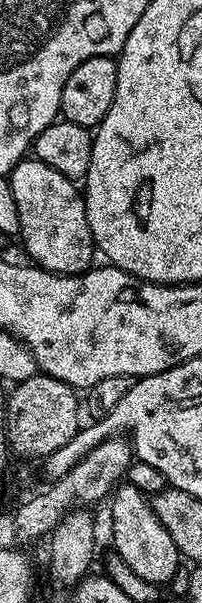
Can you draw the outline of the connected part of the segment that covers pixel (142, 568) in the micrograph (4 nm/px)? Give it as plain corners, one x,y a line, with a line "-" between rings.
122,484
109,499
110,534
114,537
112,548
136,572
136,576
148,580
153,586
161,587
173,580
173,573
180,564
180,555
168,528
160,524
156,512
150,507
150,498
141,494
135,486

